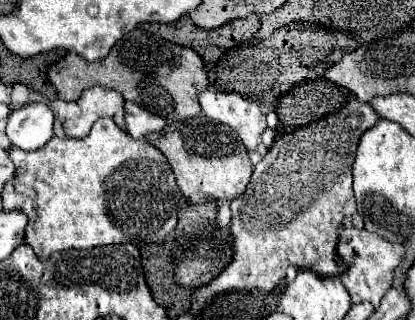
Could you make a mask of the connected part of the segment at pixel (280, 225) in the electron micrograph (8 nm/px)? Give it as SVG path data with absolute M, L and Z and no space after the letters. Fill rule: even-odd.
M352 95L344 109L308 125L308 129L276 137L270 153L254 167L246 193L230 203L234 259L212 285L194 293L194 301L236 289L258 287L272 291L284 279L290 265L306 267L320 275L340 275L346 263L334 253L338 229L344 217L356 213L352 163L360 137L378 119L378 113L368 103L360 103ZM282 151L286 153L286 163L278 163Z

